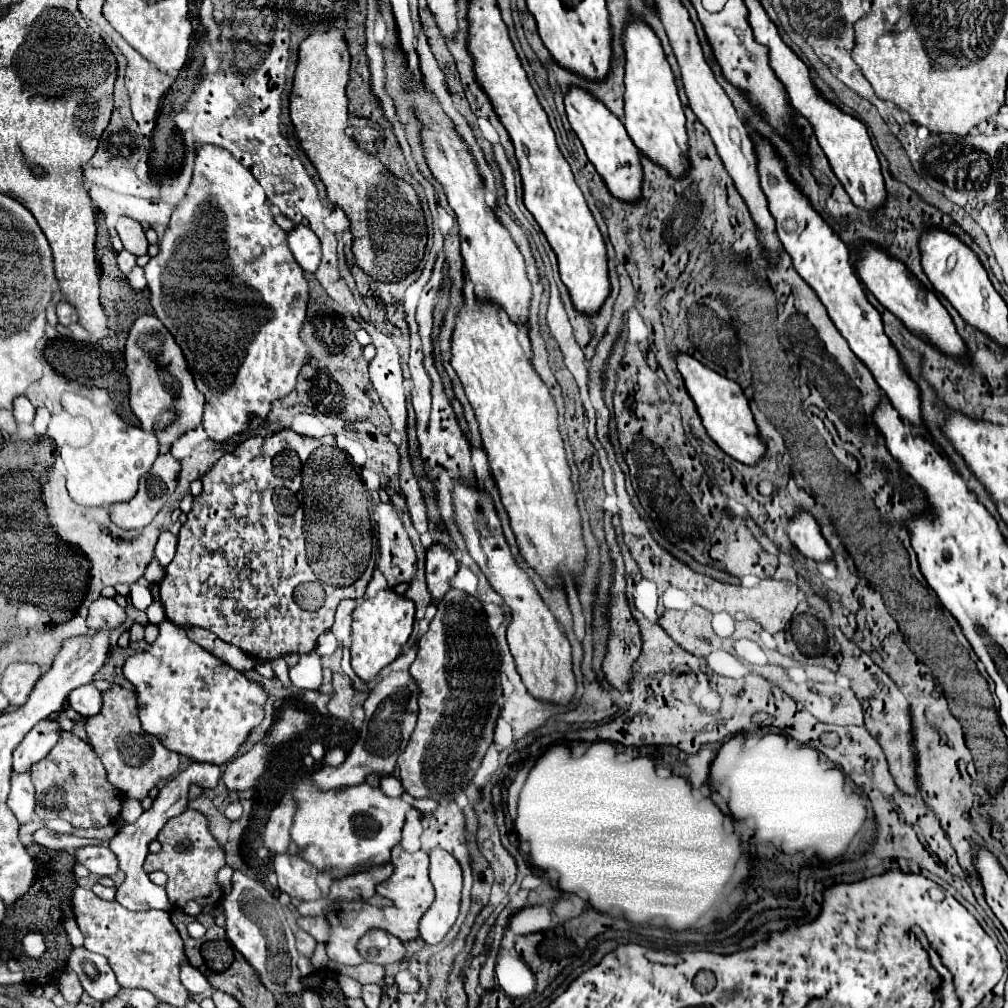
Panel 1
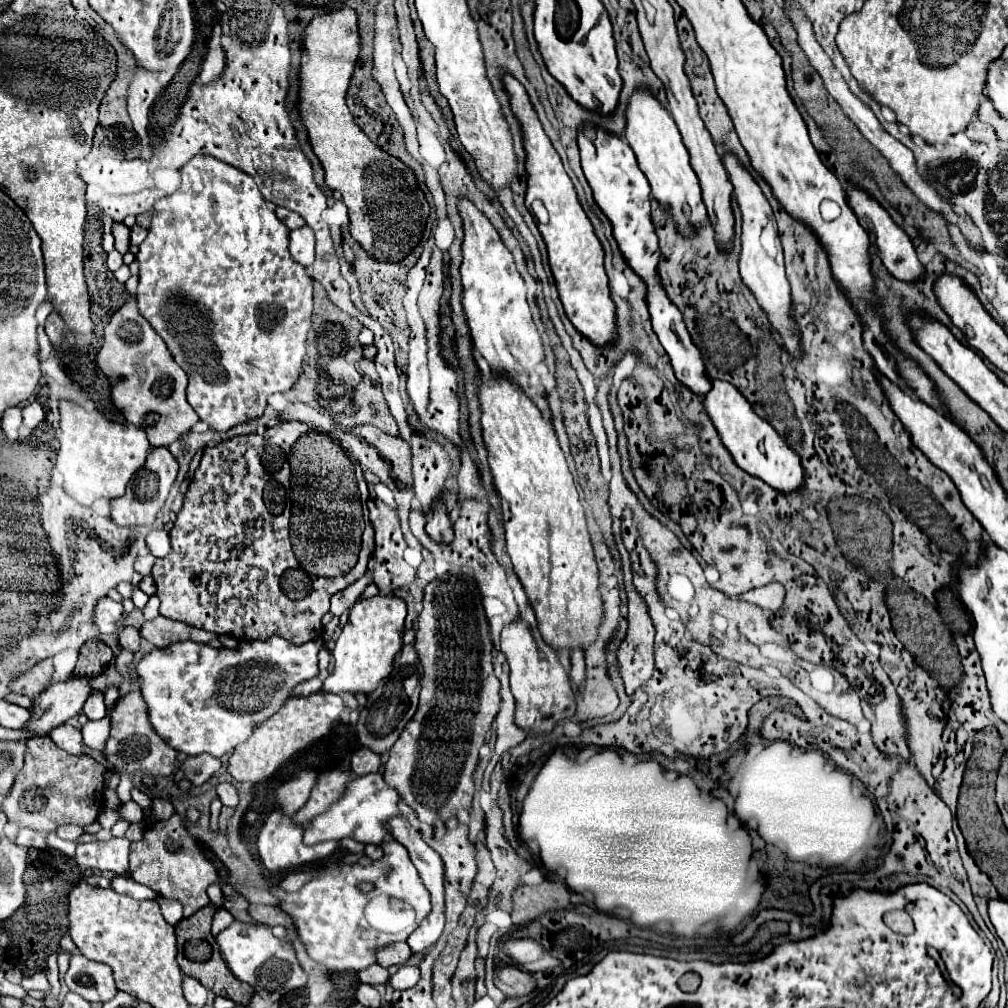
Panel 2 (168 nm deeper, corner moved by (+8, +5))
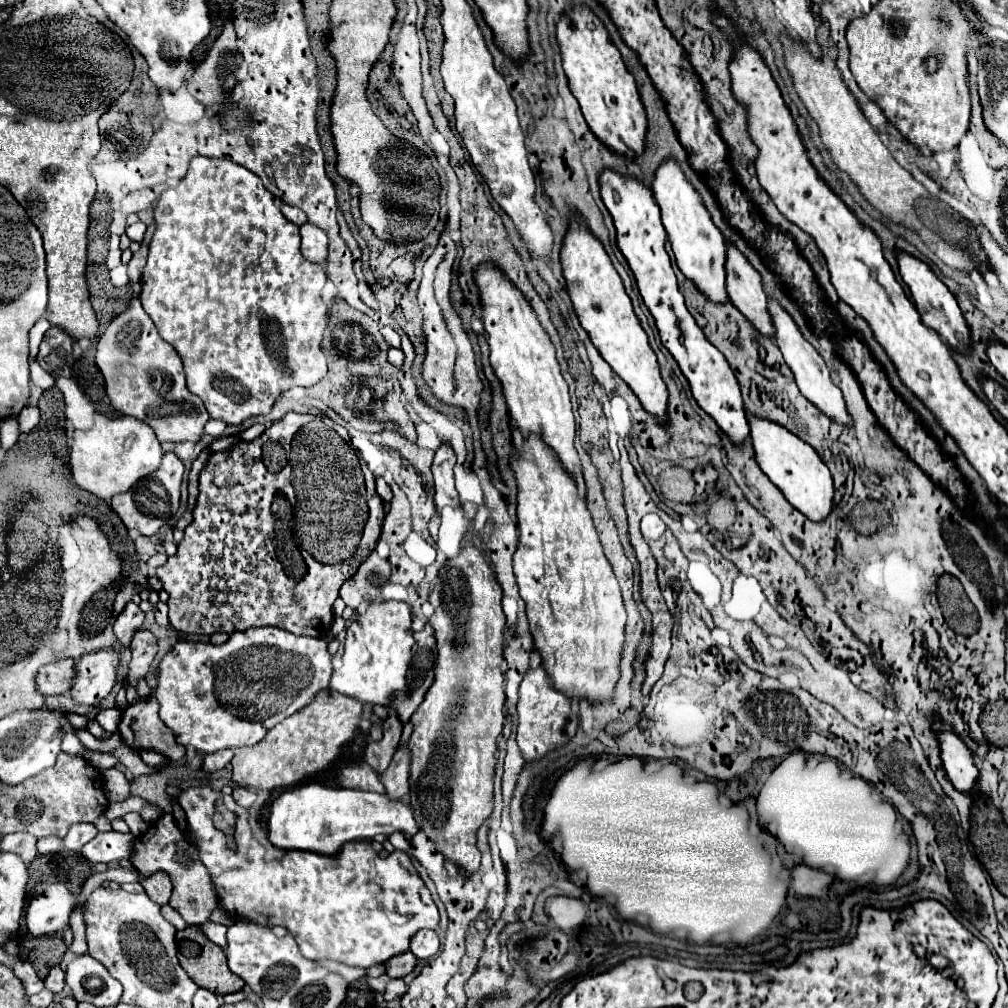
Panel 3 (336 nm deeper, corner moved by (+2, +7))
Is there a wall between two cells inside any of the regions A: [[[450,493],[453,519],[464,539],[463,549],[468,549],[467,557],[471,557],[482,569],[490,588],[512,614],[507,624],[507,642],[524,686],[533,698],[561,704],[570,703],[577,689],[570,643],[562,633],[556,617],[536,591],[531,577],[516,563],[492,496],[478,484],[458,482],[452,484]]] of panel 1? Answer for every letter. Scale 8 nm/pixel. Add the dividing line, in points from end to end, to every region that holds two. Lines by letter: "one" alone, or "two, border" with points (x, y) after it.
A: one

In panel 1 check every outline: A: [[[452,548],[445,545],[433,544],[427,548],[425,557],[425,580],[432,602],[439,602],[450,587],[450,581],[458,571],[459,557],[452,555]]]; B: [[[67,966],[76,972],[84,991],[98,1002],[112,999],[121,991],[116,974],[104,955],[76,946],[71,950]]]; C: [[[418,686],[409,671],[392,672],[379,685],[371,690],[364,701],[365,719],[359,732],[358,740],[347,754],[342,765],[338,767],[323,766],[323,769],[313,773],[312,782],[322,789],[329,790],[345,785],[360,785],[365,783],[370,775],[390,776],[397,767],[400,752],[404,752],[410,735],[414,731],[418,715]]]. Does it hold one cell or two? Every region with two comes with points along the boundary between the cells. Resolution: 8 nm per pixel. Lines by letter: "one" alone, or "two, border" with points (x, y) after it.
A: one
B: one
C: one

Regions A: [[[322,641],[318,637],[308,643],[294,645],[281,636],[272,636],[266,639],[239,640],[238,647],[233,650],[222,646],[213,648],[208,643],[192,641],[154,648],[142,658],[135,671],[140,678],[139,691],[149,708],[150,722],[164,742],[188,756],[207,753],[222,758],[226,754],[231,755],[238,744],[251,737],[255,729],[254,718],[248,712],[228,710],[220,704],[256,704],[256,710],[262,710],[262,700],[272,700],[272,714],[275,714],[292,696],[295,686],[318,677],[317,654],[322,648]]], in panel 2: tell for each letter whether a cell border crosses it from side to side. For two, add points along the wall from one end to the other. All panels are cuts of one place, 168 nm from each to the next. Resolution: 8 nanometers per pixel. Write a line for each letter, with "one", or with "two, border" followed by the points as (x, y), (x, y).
A: one

